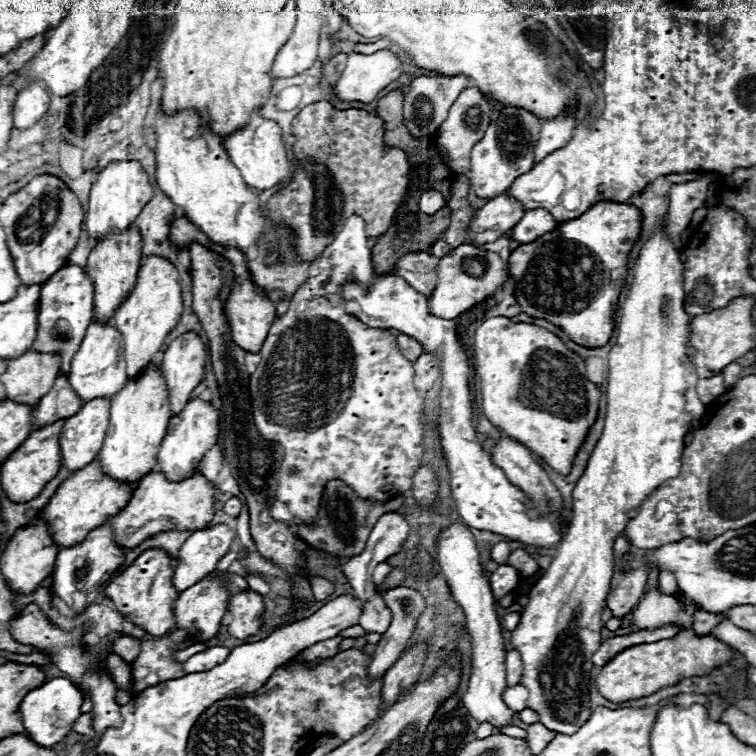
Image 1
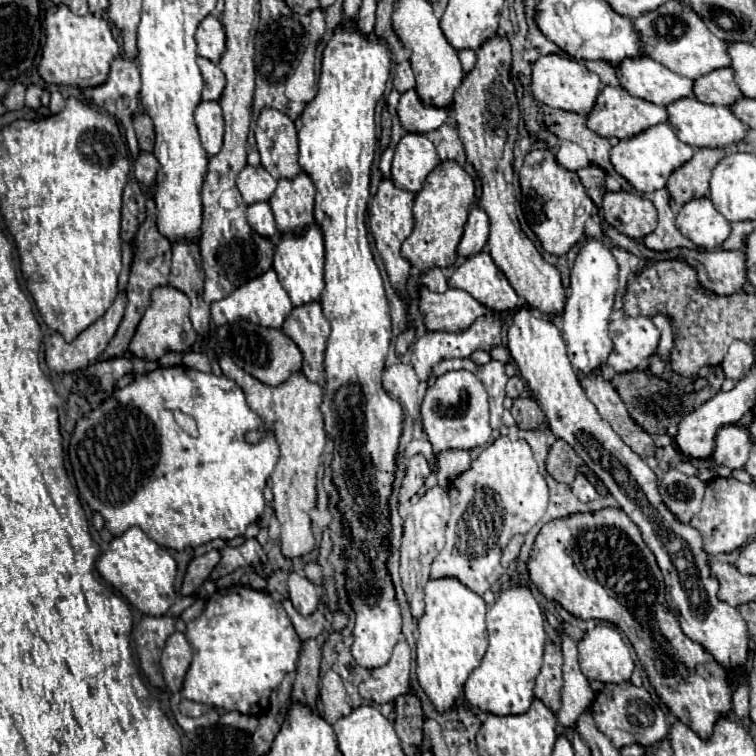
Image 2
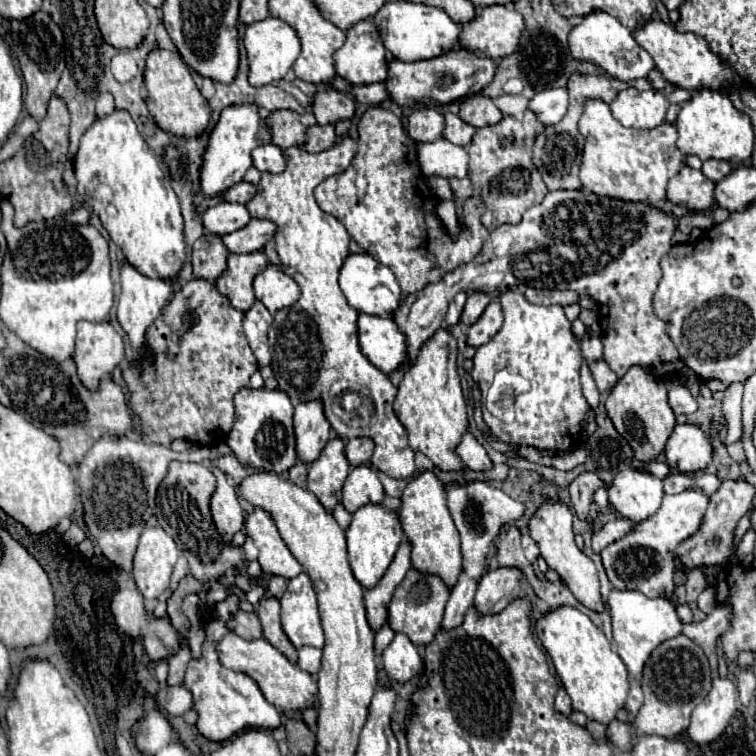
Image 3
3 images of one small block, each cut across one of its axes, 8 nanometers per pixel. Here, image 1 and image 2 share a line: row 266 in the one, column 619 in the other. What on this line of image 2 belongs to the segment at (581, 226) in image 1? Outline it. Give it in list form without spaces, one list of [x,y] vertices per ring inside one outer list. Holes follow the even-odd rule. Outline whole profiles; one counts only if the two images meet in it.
[[[602,508],[598,512],[570,514],[566,518],[556,518],[554,522],[544,524],[530,552],[528,574],[530,582],[548,600],[556,600],[572,616],[580,620],[608,620],[618,626],[634,646],[636,656],[644,666],[650,684],[660,696],[660,700],[680,722],[690,726],[690,730],[694,730],[702,740],[710,738],[714,722],[718,722],[718,718],[728,716],[728,712],[732,710],[732,692],[736,690],[738,682],[732,682],[730,670],[720,666],[710,652],[706,652],[700,644],[694,644],[682,632],[676,614],[668,608],[664,594],[664,578],[656,564],[656,558],[644,544],[638,526],[620,508]]]

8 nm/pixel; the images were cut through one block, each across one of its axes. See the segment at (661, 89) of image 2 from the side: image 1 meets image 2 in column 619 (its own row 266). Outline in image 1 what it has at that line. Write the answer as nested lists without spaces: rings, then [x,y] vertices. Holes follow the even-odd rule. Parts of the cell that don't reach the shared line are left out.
[[[66,264],[50,280],[42,284],[40,304],[38,304],[38,332],[30,346],[36,352],[48,352],[60,356],[60,376],[70,376],[70,362],[74,352],[78,352],[86,328],[92,324],[94,310],[94,288],[88,274],[80,266]]]

